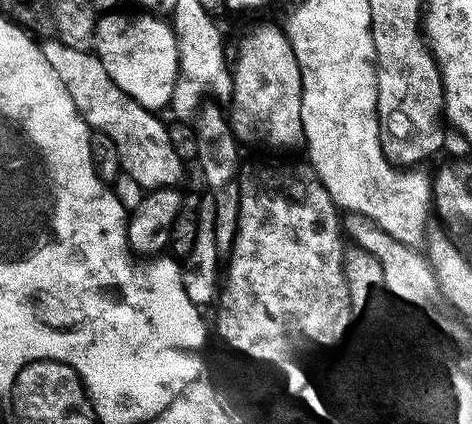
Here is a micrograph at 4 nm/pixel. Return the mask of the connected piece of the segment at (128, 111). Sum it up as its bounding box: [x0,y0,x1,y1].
[42,39,184,191]

